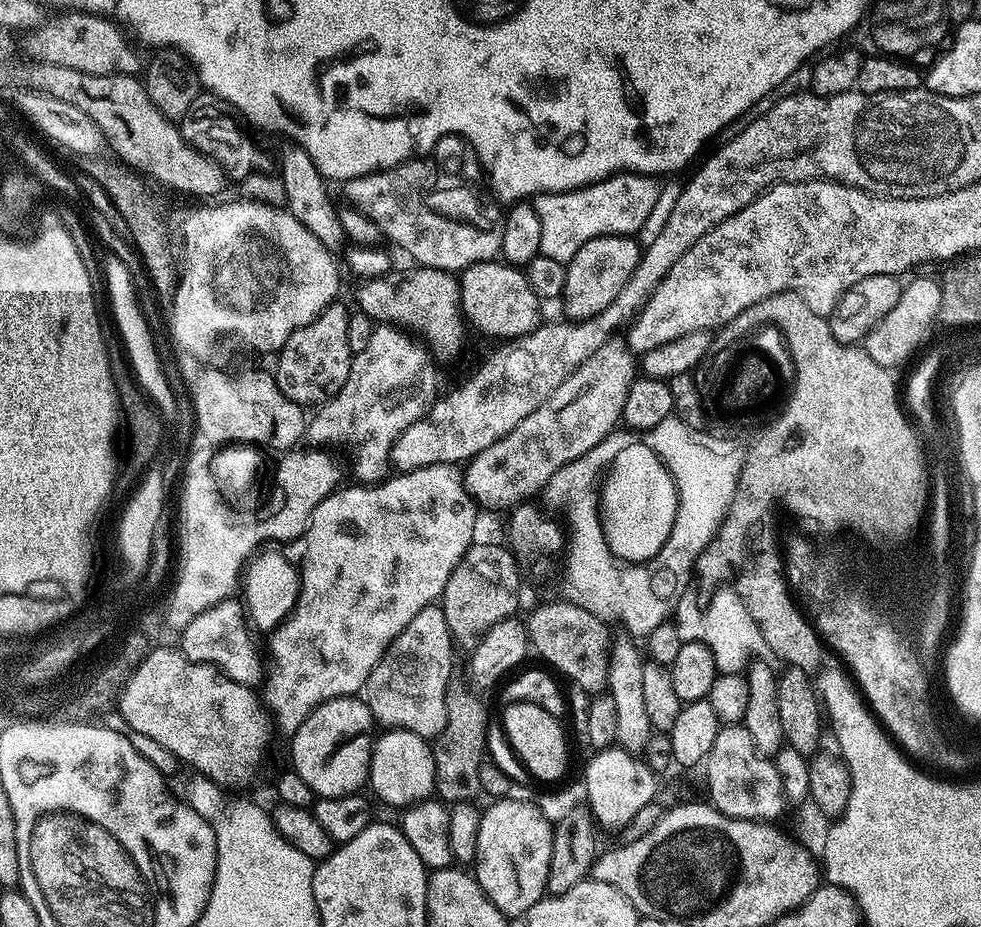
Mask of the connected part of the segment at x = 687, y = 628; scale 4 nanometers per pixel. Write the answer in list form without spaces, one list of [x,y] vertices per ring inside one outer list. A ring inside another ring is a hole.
[[[721,586],[711,593],[712,597],[708,600],[705,608],[699,608],[692,594],[685,594],[676,607],[674,613],[674,623],[678,630],[678,638],[682,638],[684,642],[694,642],[697,640],[700,644],[705,644],[714,654],[714,662],[716,663],[717,673],[723,674],[733,671],[734,664],[732,660],[751,661],[753,658],[764,658],[769,655],[766,646],[766,638],[762,638],[762,630],[758,630],[758,626],[754,622],[754,618],[750,618],[750,610],[746,610],[746,606],[742,602],[742,598],[732,586]]]

